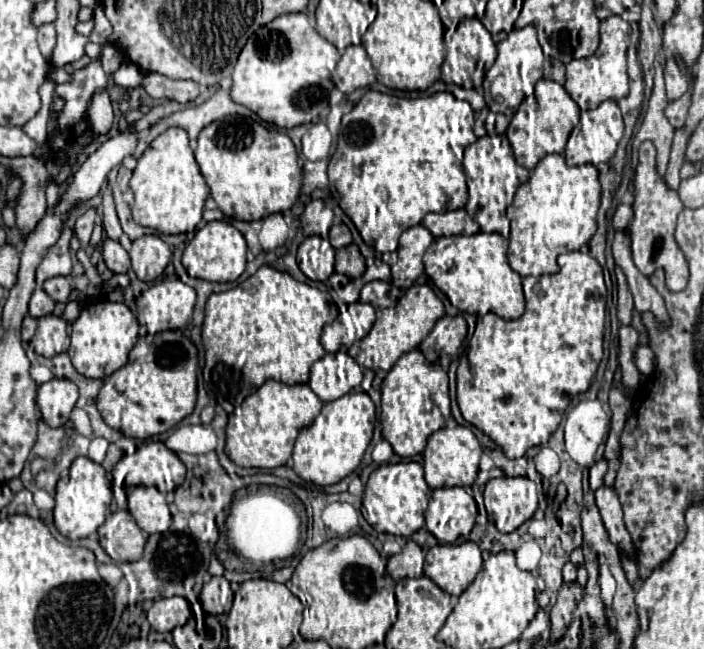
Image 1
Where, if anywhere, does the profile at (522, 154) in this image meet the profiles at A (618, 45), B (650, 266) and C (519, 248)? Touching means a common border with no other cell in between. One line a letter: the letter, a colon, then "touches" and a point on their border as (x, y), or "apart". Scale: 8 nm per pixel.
A: touches (571, 97)
B: apart
C: touches (544, 156)

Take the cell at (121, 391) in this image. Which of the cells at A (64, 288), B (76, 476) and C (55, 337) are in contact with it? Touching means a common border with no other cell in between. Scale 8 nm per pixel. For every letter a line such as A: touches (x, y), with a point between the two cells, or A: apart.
A: apart
B: apart
C: apart

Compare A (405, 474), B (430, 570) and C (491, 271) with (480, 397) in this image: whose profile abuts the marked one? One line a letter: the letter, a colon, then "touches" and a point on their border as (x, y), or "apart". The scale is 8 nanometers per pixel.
A: apart
B: apart
C: touches (514, 318)

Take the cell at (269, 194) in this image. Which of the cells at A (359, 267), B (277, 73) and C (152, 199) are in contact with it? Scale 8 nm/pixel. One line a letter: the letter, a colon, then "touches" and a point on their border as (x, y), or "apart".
A: apart
B: touches (273, 126)
C: touches (203, 176)

